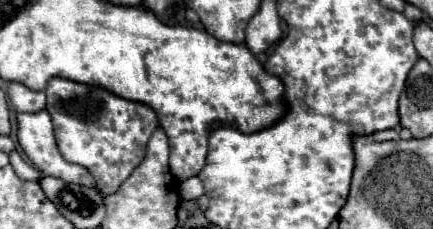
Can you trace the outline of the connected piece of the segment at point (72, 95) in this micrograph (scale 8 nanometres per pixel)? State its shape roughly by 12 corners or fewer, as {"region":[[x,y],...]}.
{"region":[[51,78],[61,156],[117,192],[159,126],[145,104]]}

